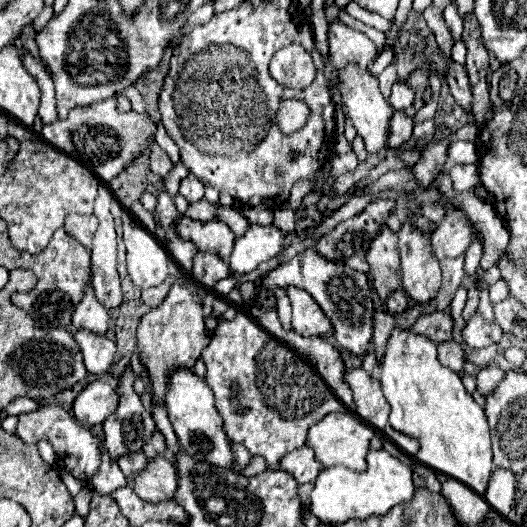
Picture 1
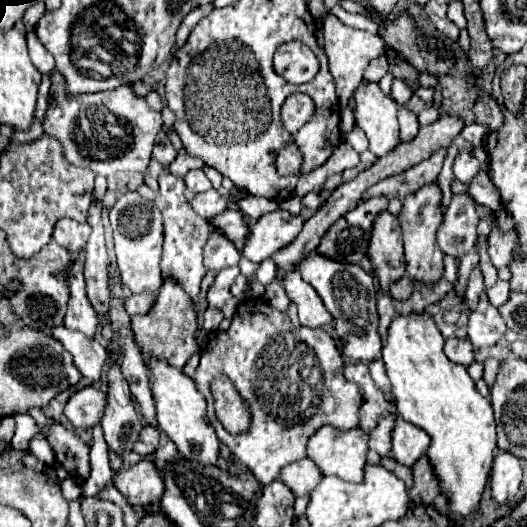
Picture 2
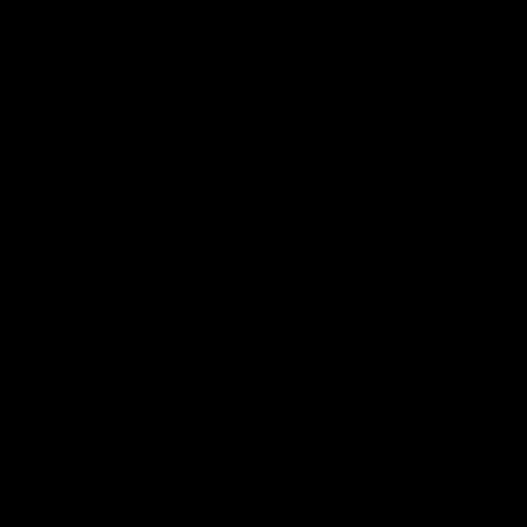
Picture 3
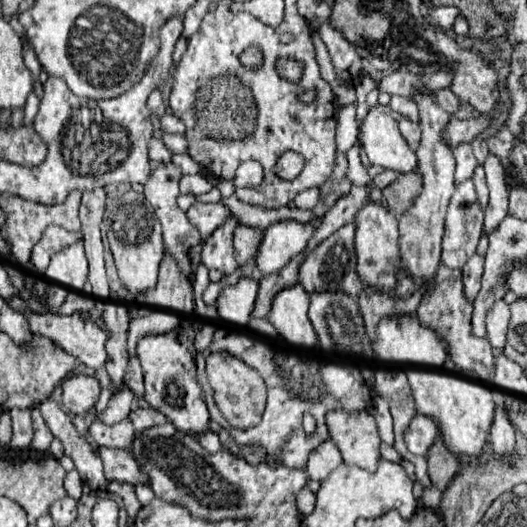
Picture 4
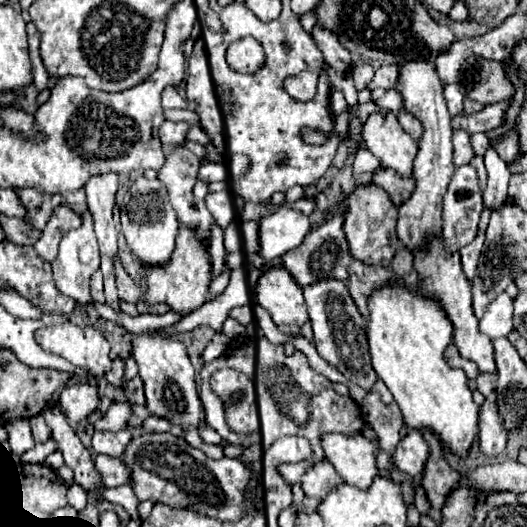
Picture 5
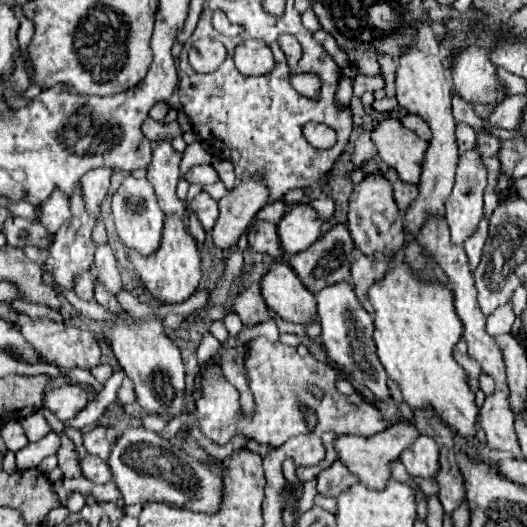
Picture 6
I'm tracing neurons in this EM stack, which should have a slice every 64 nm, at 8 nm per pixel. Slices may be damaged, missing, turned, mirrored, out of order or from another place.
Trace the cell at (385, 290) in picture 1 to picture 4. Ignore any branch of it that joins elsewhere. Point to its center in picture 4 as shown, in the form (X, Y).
(378, 260)

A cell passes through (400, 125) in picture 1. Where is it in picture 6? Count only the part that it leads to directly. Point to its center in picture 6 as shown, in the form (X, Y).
(417, 125)

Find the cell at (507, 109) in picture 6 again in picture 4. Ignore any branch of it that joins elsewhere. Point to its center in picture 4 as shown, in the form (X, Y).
(459, 131)

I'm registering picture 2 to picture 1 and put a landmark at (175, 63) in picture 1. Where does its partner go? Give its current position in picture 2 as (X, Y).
(181, 55)

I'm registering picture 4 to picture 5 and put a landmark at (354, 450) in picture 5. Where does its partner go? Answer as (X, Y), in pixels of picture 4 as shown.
(366, 432)

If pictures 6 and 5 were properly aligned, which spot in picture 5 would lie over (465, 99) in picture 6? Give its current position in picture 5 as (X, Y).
(461, 99)

